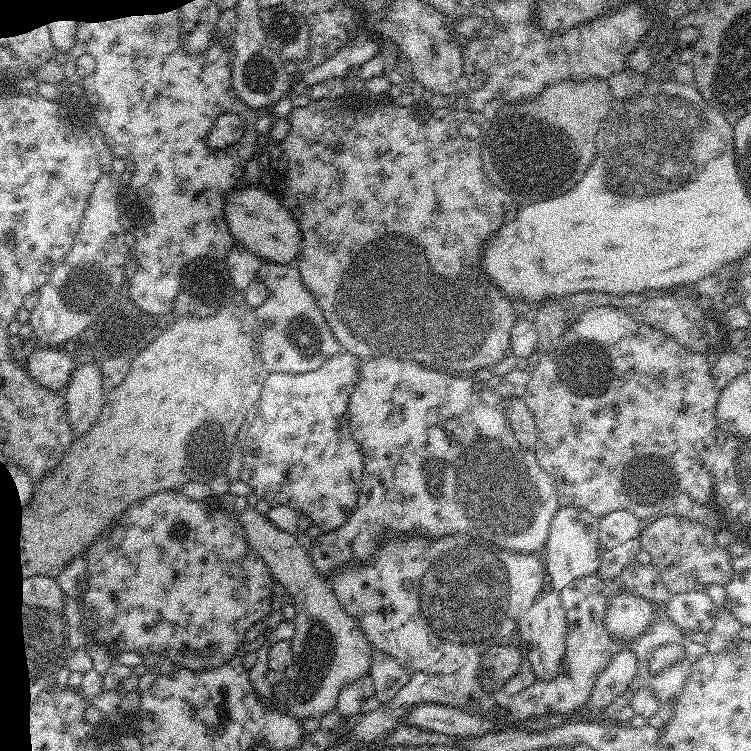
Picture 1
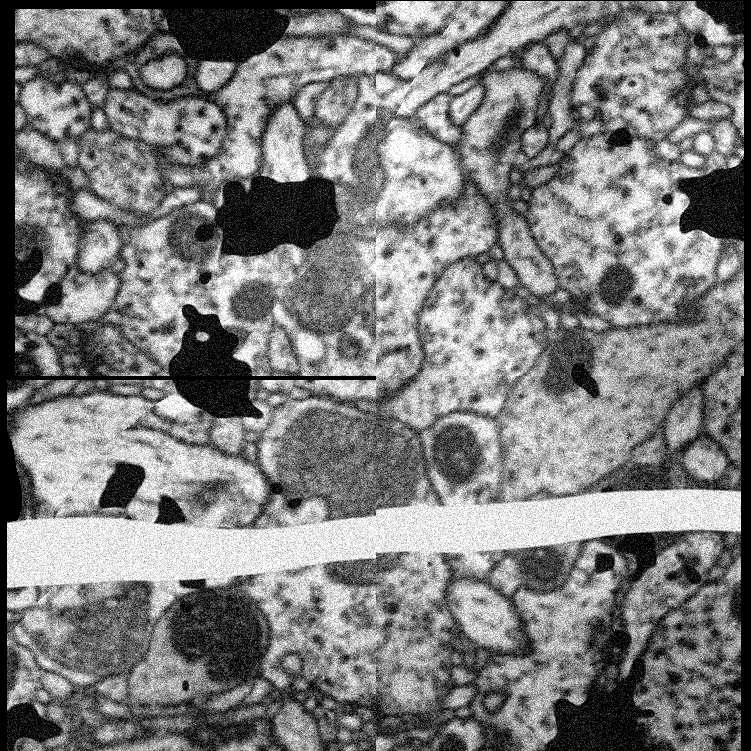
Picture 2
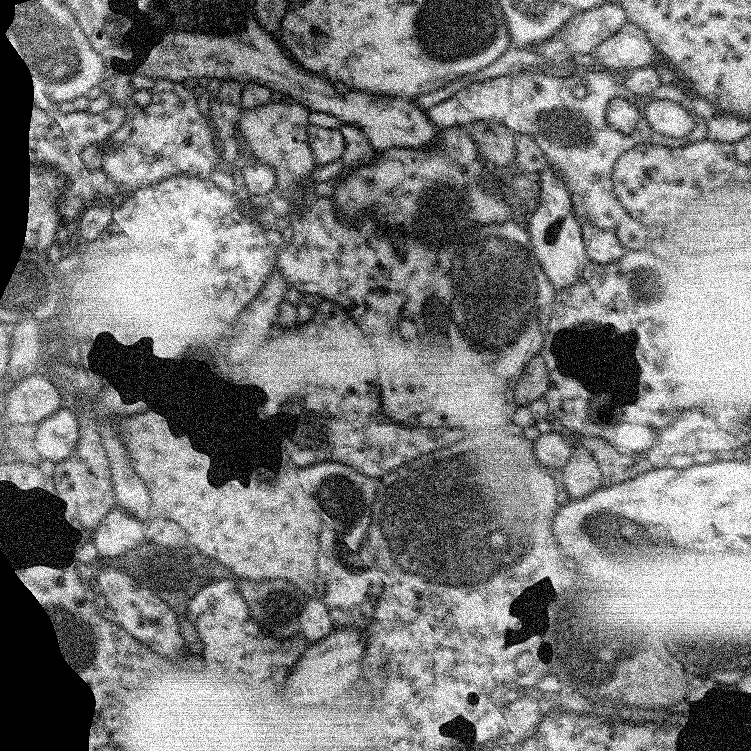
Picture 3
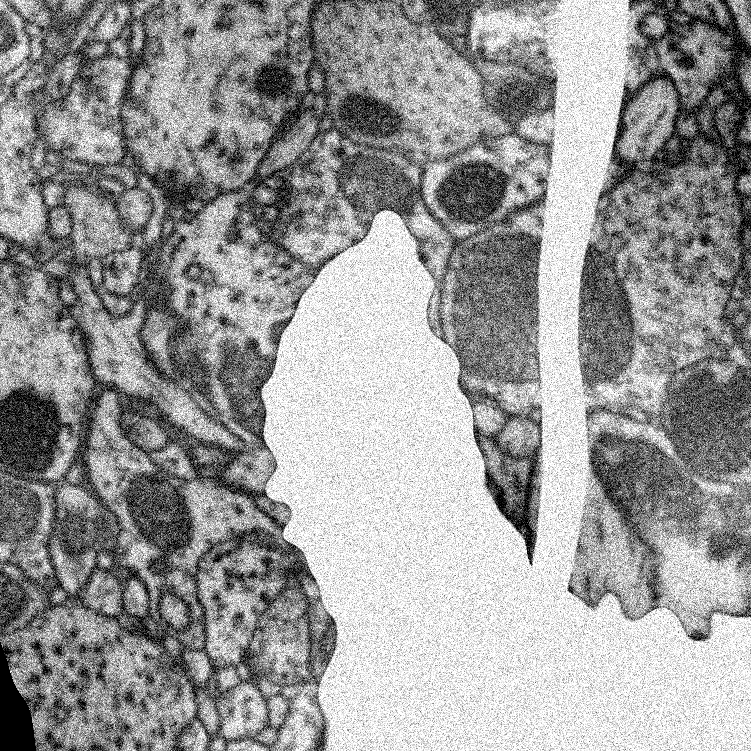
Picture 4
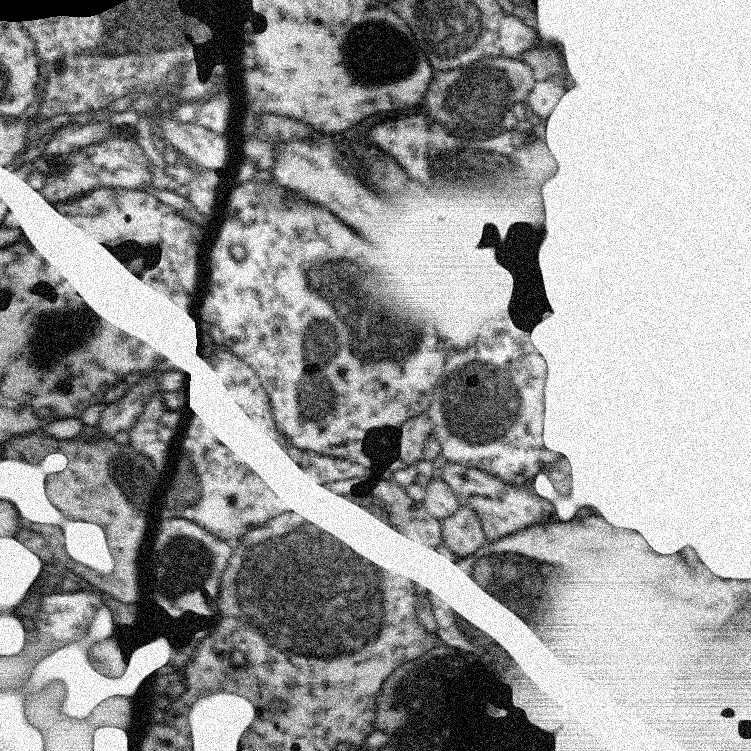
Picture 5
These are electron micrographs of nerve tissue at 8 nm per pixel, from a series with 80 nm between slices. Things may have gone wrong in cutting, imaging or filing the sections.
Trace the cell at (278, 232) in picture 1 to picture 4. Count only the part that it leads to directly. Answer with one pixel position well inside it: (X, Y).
(649, 121)

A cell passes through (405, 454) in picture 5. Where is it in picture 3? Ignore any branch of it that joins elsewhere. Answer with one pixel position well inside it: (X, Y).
(533, 385)

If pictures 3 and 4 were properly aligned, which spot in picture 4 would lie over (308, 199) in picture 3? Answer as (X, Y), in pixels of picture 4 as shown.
(163, 241)

